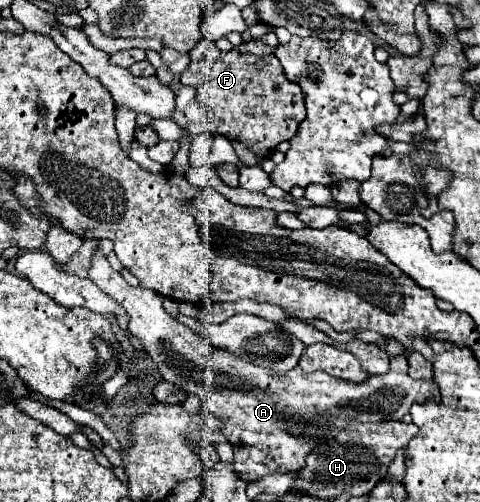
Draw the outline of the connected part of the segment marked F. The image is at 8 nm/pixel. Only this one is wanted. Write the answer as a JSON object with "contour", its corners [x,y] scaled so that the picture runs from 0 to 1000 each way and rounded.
{"contour":[[[569,56],[556,68],[548,68],[544,76],[506,84],[477,104],[456,100],[444,80],[419,76],[394,104],[394,116],[398,116],[394,135],[377,147],[377,167],[406,175],[415,203],[433,215],[435,263],[444,271],[469,271],[477,283],[502,283],[540,319],[565,311],[565,303],[577,295],[577,287],[615,271],[615,263],[635,231],[631,183],[623,179],[623,171],[615,171],[610,163],[602,163],[594,155],[594,147],[581,131],[581,120],[573,112],[577,92],[581,92],[581,80],[577,80]]]}

